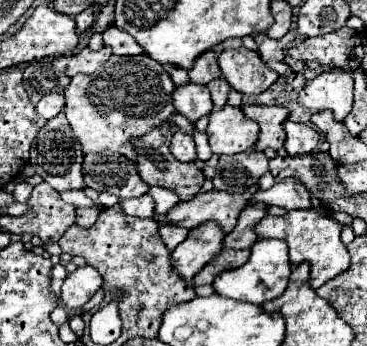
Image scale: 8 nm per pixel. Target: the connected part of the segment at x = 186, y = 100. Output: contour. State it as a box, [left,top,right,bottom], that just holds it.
[173,81,213,123]

